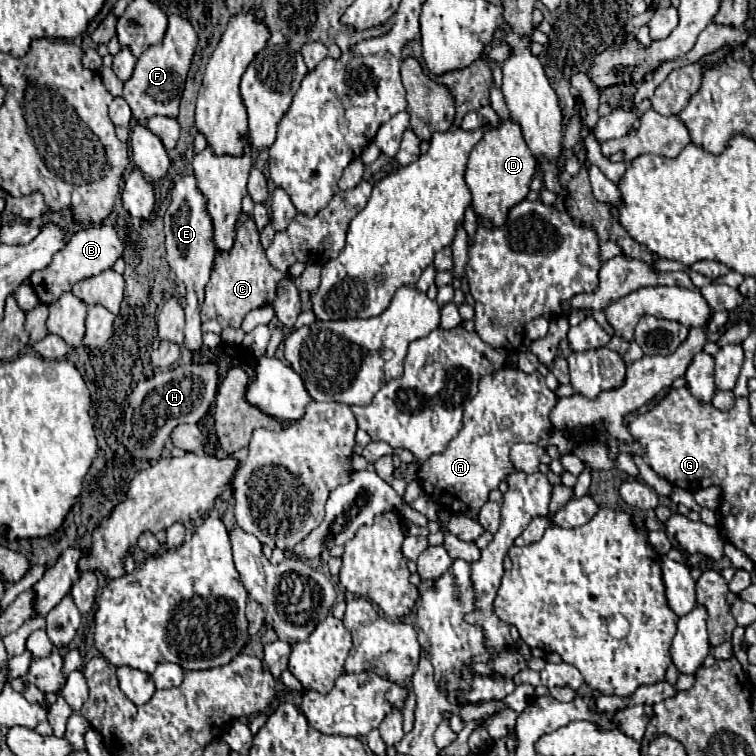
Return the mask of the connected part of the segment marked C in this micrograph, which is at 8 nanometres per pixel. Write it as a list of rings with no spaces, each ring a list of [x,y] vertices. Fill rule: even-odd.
[[[242,212],[238,222],[236,222],[234,246],[228,252],[218,250],[214,256],[214,268],[212,268],[210,282],[206,284],[206,300],[204,300],[202,312],[200,312],[202,322],[216,318],[224,326],[238,328],[250,310],[260,308],[268,302],[274,304],[276,288],[278,288],[278,282],[282,282],[282,280],[294,282],[294,286],[298,288],[298,294],[300,294],[300,310],[308,312],[310,310],[310,292],[314,292],[318,288],[318,282],[320,282],[320,266],[310,262],[300,276],[292,276],[290,272],[276,270],[266,258],[266,252],[260,244],[258,228],[256,228],[254,220]]]

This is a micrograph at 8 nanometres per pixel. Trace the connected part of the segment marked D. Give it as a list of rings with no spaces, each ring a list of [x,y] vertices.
[[[512,118],[502,120],[484,132],[478,146],[470,152],[466,168],[466,184],[472,192],[474,212],[482,218],[484,226],[502,226],[510,206],[522,202],[530,190],[530,182],[536,174],[536,158],[524,142],[524,134],[518,122]]]

